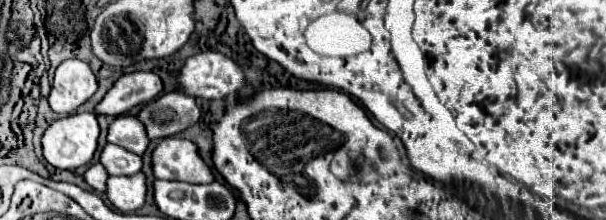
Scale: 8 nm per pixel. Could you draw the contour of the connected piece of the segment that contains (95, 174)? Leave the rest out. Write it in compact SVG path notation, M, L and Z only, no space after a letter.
M93 164L85 174L83 174L85 182L95 190L95 192L101 192L103 194L103 188L105 188L105 182L107 182L107 172L103 172L103 166L101 164Z

